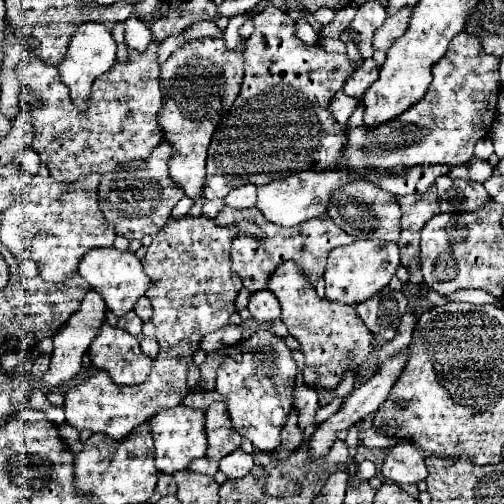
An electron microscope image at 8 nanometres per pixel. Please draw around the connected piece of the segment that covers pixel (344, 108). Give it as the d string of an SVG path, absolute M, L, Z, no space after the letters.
M334 94L330 100L330 110L332 110L332 116L344 126L346 120L350 118L350 114L358 108L358 104L360 104L360 100L354 100L352 96Z

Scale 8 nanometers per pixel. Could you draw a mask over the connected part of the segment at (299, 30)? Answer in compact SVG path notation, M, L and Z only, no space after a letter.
M304 18L296 20L296 36L298 36L300 40L308 42L308 44L314 44L314 42L318 42L318 40L320 40L320 38L318 38L318 34L314 32L314 28L312 28Z

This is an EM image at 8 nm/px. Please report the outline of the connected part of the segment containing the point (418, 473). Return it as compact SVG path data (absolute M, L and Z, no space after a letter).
M400 442L390 448L386 460L382 462L382 474L398 484L416 484L426 480L428 470L422 452L410 442Z

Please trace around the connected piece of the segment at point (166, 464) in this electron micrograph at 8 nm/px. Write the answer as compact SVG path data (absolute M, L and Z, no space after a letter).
M178 404L174 408L160 410L148 424L156 446L154 450L156 468L162 474L174 474L178 470L186 470L192 460L206 456L208 440L206 440L206 428L204 428L204 410L186 408L184 404Z

